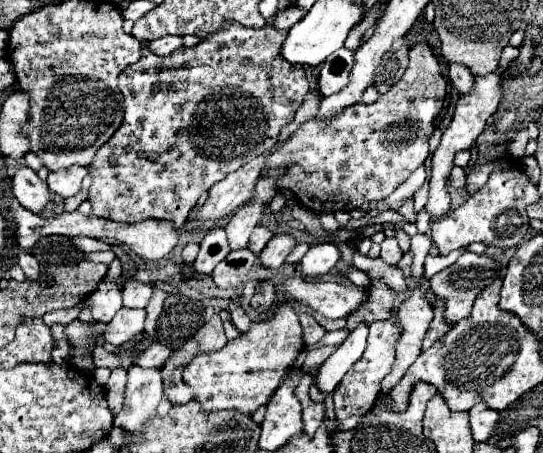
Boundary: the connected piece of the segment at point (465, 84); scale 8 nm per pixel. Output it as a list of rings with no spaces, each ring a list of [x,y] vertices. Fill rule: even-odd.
[[[449,65],[449,79],[461,95],[473,91],[473,75],[465,69],[465,65]]]

